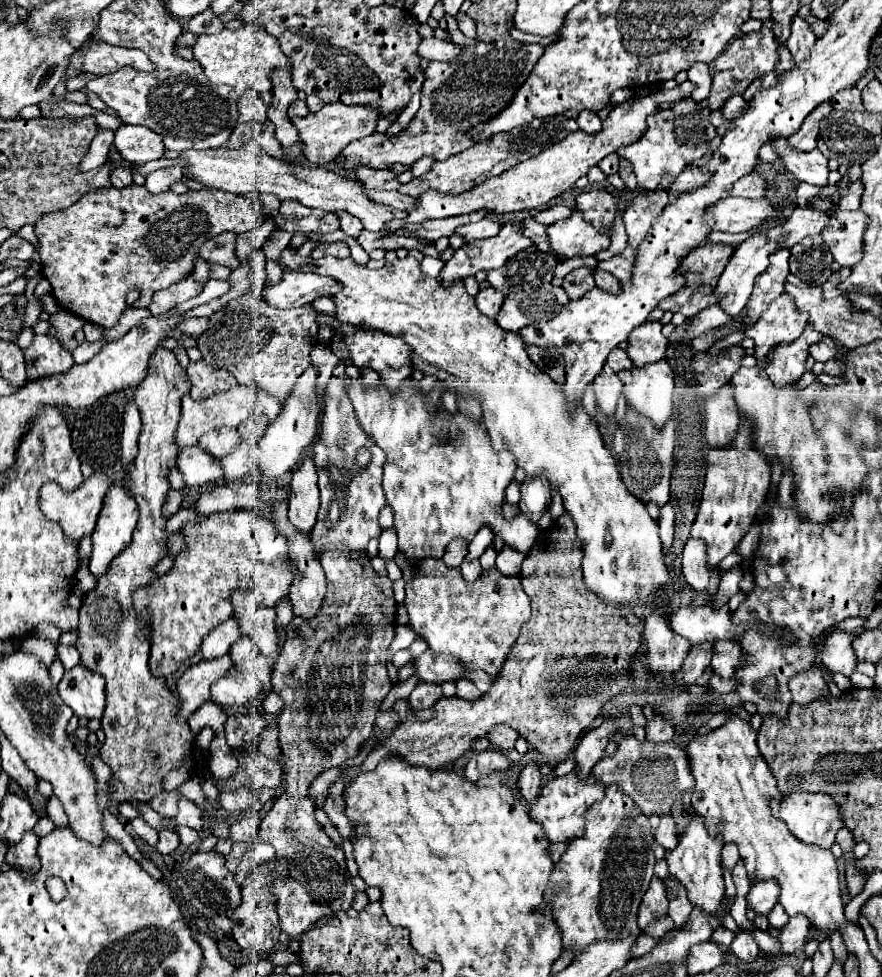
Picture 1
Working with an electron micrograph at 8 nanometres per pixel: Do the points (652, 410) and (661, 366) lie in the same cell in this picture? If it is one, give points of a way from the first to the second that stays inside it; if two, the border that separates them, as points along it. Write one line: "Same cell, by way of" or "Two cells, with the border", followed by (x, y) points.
Same cell, by way of (654, 388)

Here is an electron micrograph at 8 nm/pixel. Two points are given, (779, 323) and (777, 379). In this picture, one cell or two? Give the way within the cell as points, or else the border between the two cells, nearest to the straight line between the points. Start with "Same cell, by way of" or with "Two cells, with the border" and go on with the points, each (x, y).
Two cells, with the border (763, 368), (767, 364), (767, 354), (781, 342), (791, 343), (798, 339), (809, 322)

